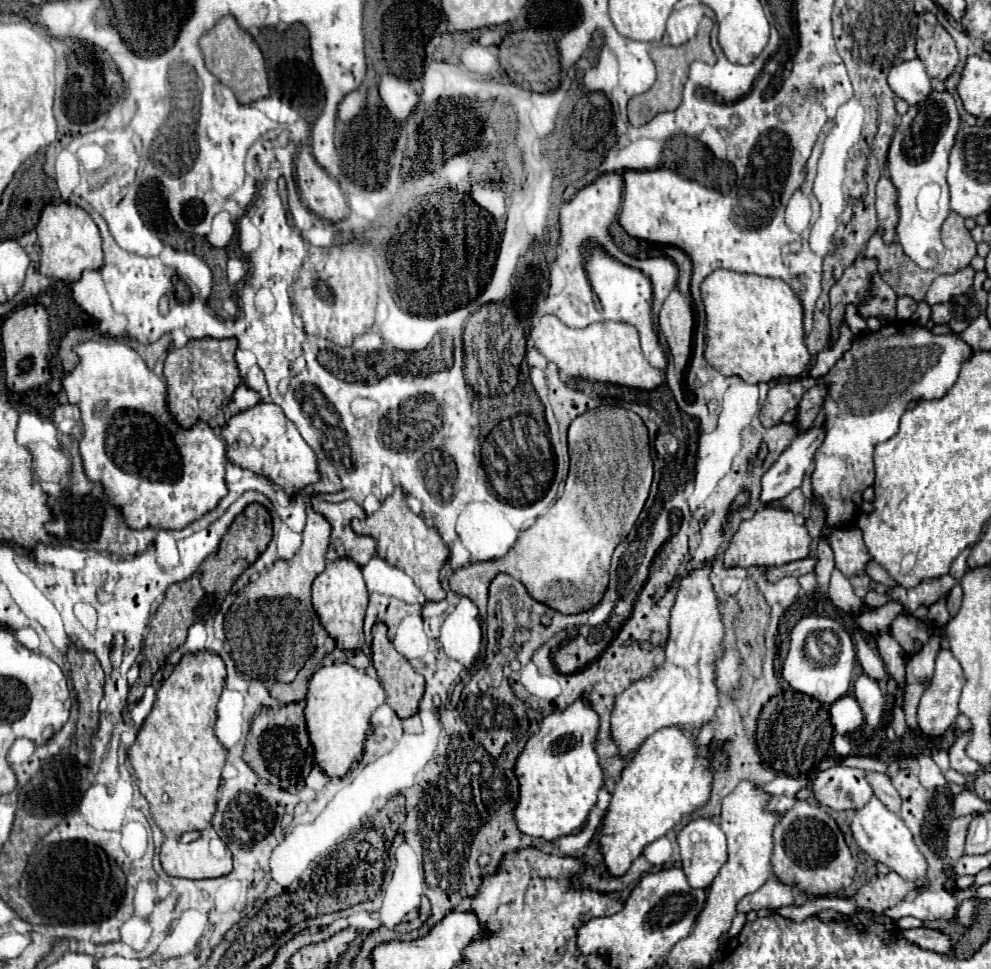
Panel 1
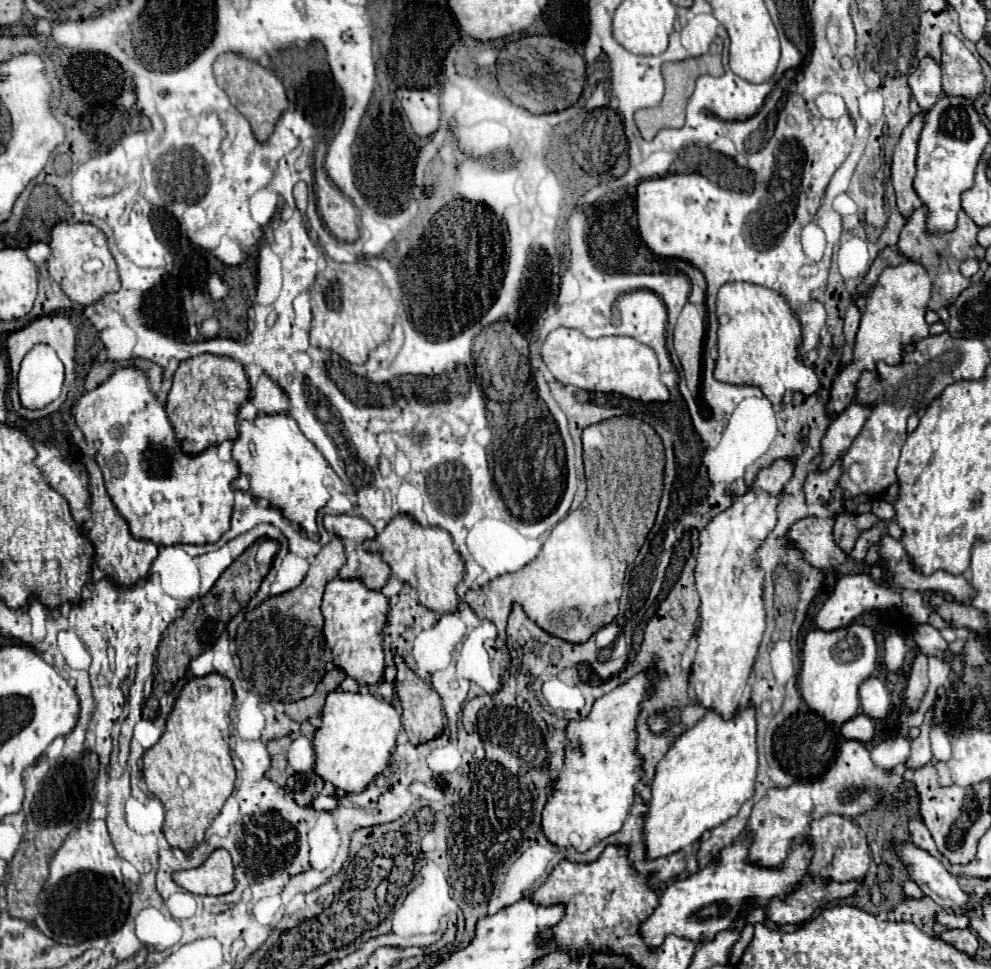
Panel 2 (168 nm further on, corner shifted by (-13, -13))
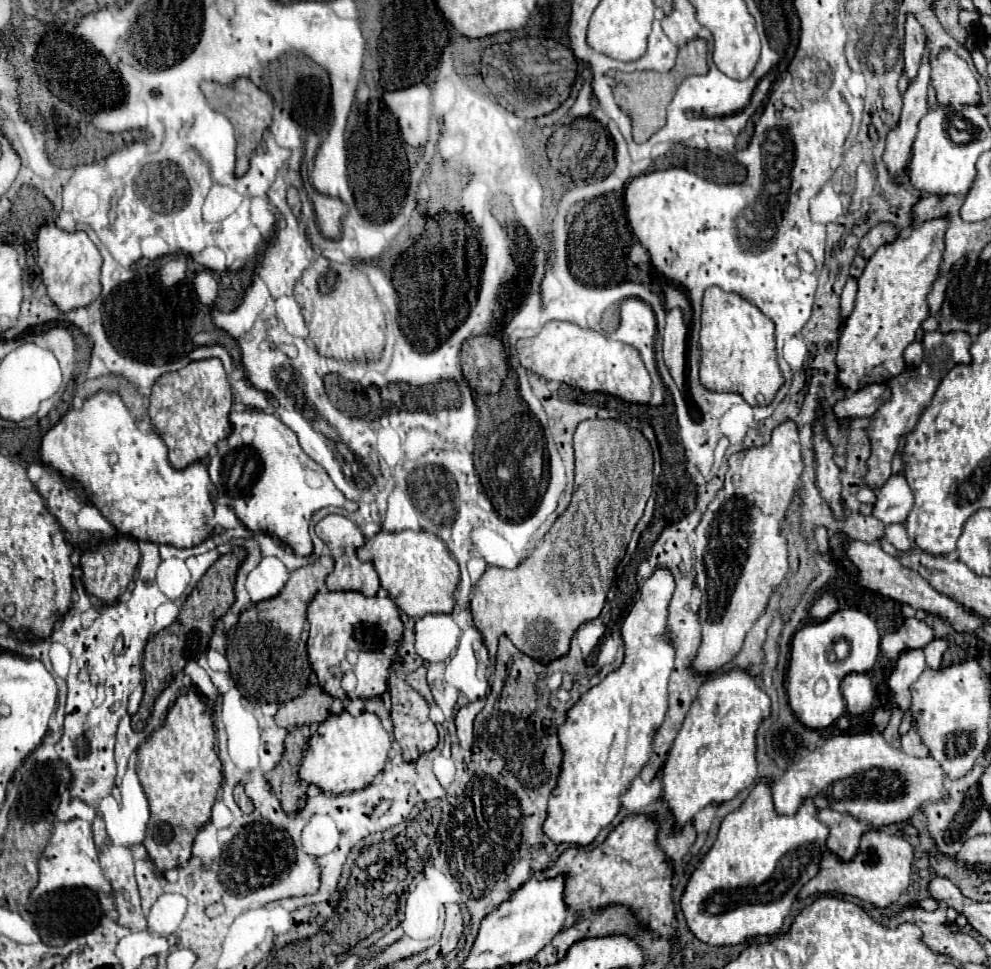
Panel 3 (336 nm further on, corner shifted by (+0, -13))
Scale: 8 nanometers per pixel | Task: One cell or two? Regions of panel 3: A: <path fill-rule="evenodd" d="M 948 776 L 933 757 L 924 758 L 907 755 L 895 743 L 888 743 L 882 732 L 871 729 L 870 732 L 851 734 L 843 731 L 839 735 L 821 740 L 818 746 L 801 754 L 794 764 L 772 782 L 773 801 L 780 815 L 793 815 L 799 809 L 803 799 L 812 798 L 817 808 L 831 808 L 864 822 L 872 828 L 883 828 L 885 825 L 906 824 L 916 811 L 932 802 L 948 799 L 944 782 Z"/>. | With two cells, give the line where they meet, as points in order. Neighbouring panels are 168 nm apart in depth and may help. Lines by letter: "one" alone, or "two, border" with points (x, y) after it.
A: one

